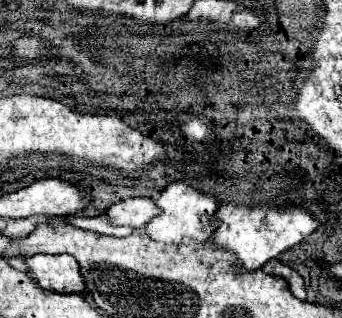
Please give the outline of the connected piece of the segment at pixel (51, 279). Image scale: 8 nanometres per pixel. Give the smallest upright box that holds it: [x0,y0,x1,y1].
[26,255,84,293]

